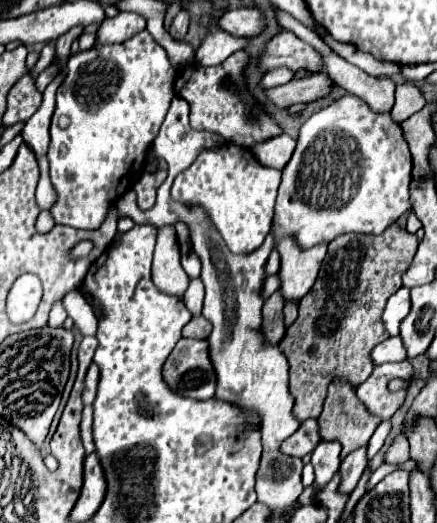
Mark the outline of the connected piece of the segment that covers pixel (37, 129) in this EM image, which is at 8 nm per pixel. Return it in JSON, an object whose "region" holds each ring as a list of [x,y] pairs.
{"region":[[[64,71],[56,75],[56,79],[44,89],[44,101],[40,109],[28,119],[28,123],[22,129],[24,143],[28,143],[36,155],[44,155],[48,151],[48,143],[50,143],[48,129],[50,129],[50,117],[54,113],[54,95],[62,81],[64,81]]]}

